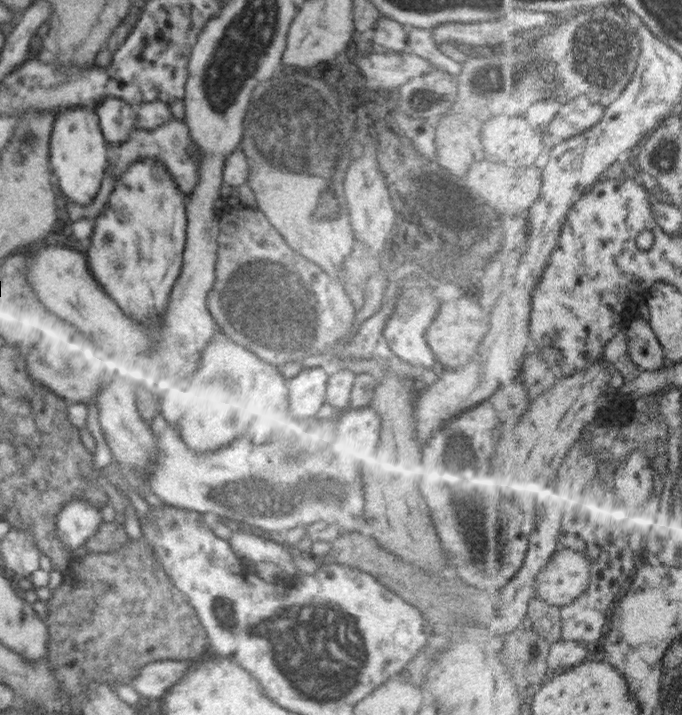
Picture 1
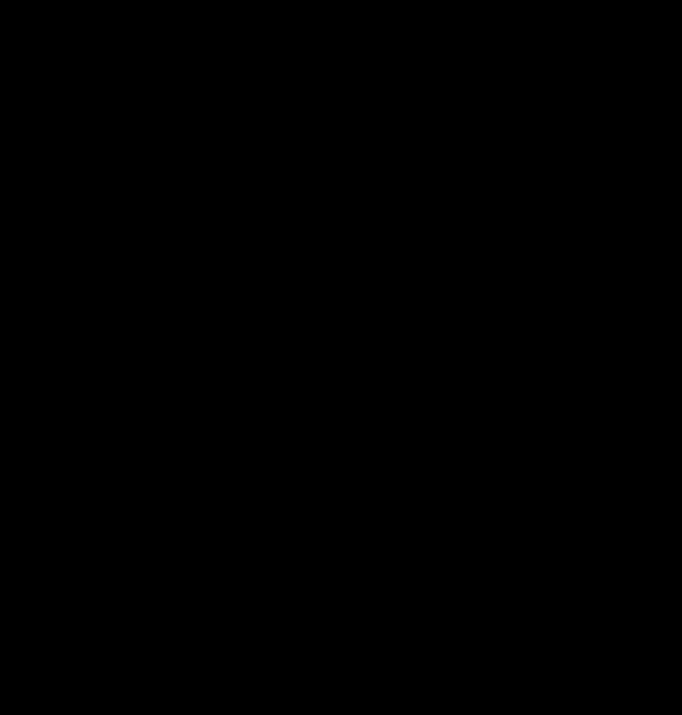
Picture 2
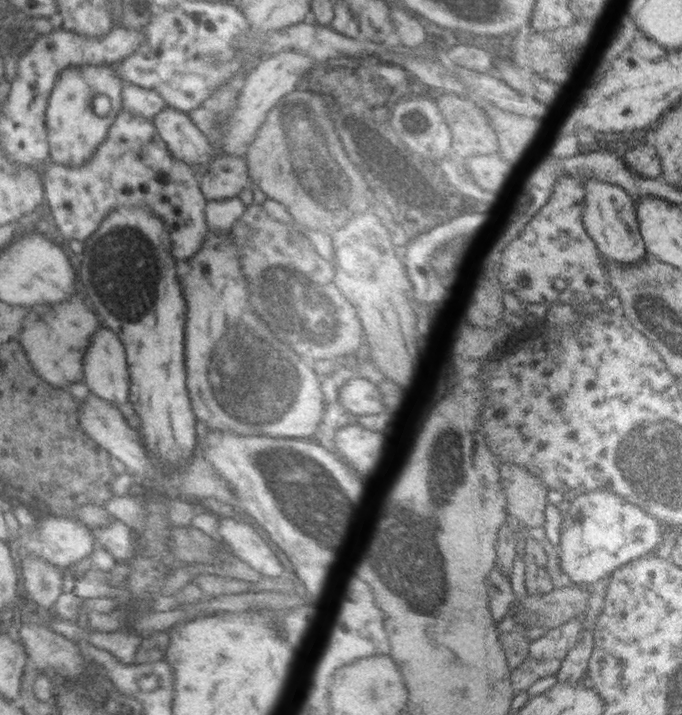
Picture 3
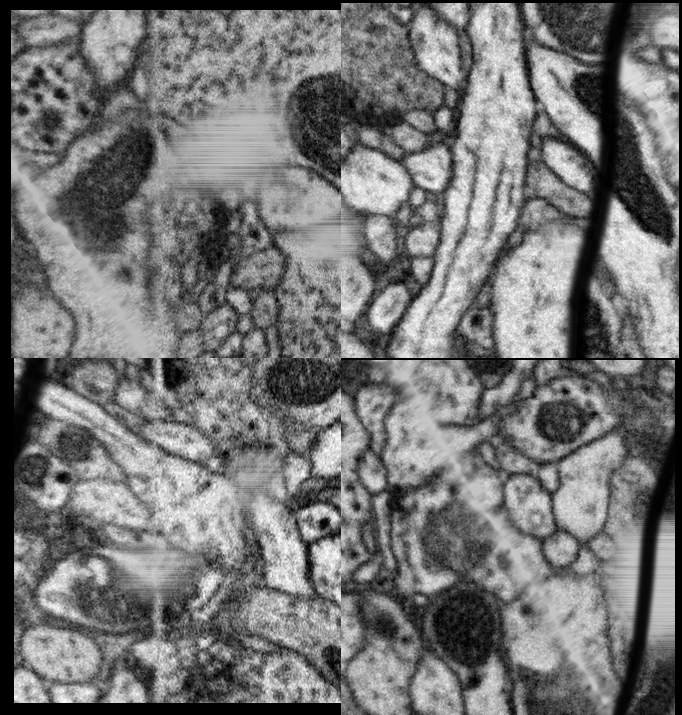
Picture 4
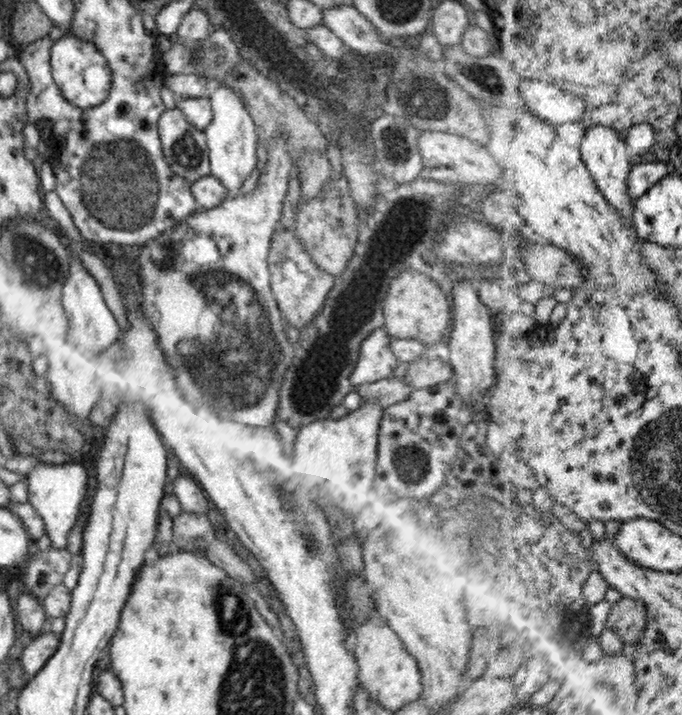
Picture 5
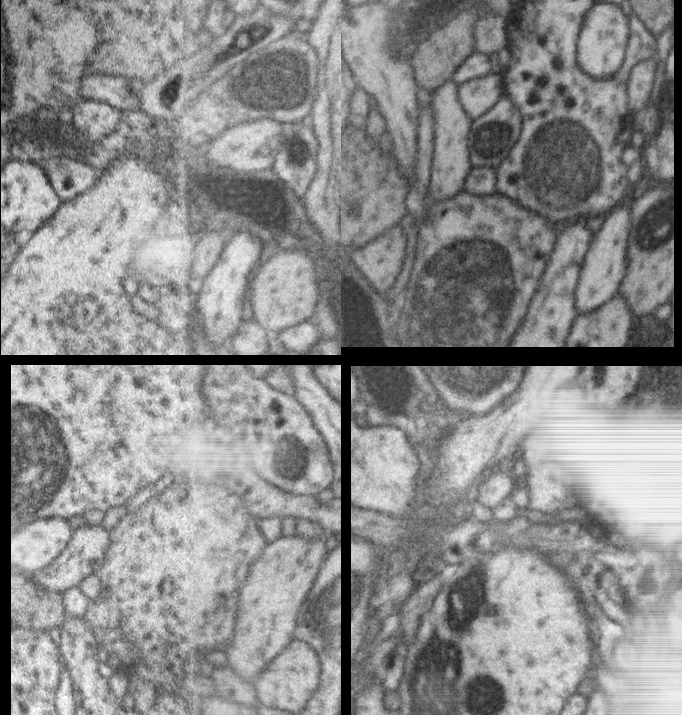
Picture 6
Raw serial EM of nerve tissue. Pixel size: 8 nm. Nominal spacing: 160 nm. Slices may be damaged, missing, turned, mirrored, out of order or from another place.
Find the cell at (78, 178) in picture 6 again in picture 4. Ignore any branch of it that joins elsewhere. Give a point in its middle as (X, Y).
(315, 517)

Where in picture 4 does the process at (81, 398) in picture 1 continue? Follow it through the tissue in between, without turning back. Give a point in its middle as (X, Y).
(377, 678)

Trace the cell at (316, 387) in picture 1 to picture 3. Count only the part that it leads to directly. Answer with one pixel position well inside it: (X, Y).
(359, 397)

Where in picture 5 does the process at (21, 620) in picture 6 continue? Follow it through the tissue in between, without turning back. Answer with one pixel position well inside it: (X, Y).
(629, 617)

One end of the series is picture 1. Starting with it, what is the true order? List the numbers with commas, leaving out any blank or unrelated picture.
1, 3, 4, 5, 6

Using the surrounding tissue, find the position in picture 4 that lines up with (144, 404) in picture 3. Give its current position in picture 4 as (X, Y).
(484, 40)

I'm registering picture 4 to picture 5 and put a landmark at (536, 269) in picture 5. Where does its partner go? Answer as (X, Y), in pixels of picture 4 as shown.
(188, 611)

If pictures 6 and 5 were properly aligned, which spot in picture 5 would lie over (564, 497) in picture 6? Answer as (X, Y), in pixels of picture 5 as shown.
(118, 483)

